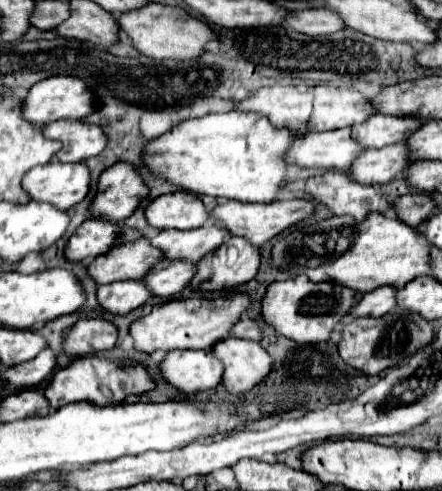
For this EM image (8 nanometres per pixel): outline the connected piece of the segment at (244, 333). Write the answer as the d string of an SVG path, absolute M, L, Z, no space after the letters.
M242 317L234 329L232 329L232 335L230 337L238 337L238 339L250 339L250 341L258 341L260 339L260 327L256 321L248 319L248 317Z

